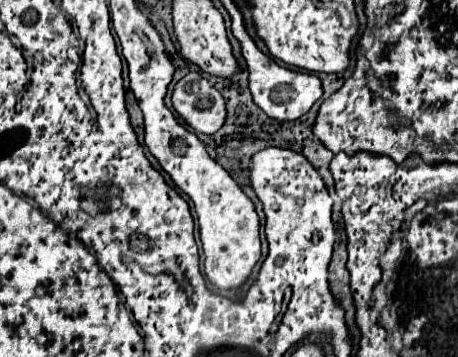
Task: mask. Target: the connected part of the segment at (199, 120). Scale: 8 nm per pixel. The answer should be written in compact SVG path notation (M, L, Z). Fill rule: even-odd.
M188 72L172 92L174 110L196 132L214 134L226 120L222 94L198 72Z

